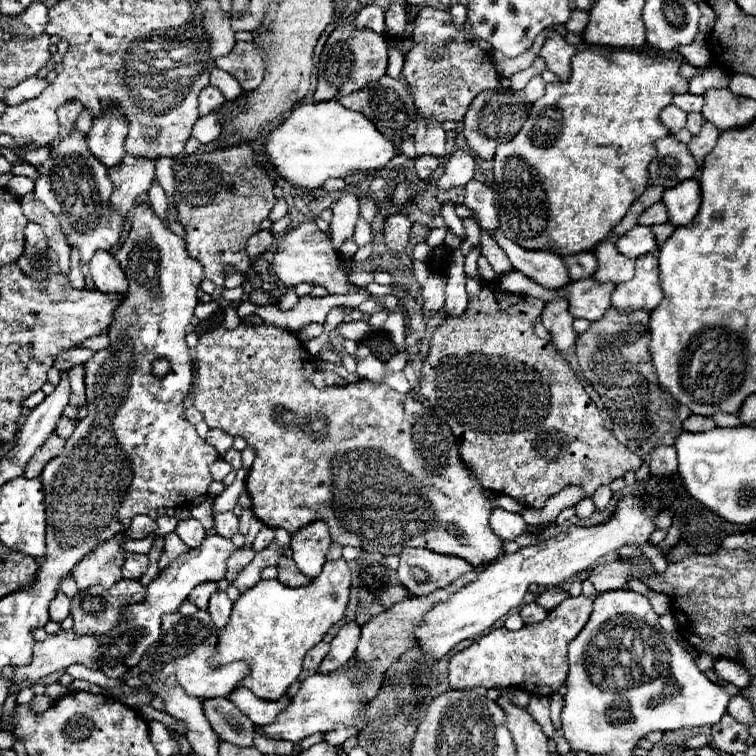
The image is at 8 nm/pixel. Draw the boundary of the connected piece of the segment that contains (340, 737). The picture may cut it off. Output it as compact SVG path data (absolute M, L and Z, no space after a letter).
M340 726L338 730L328 732L328 734L326 734L326 740L328 740L330 744L334 744L334 746L340 746L346 738L350 738L350 736L354 736L354 734L358 734L358 730L352 730L352 728L344 728L344 726Z

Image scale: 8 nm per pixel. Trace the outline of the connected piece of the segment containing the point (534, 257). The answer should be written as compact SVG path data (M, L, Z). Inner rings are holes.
M498 228L498 236L494 236L494 240L500 242L500 248L506 252L512 266L516 270L520 270L522 274L530 276L536 284L540 284L548 290L558 290L570 282L568 270L558 254L524 250L522 246L508 240L500 228Z

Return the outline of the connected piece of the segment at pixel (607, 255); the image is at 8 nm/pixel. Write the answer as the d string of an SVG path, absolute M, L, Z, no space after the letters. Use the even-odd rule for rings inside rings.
M600 242L594 248L594 254L598 258L598 270L592 278L598 278L600 282L622 284L634 276L634 260L622 256L612 242Z

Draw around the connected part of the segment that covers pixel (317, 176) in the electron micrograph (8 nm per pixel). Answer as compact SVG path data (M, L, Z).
M338 100L302 104L292 110L288 120L266 138L264 150L278 174L304 190L320 188L328 178L346 178L352 170L380 170L398 154L394 142L378 132L362 112L342 106Z

